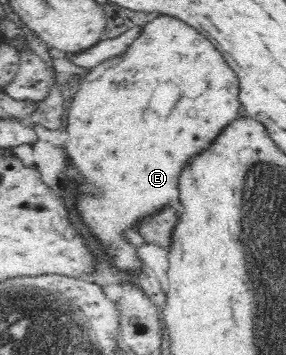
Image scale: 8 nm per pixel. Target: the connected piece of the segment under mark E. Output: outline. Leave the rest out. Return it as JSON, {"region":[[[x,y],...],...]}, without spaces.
{"region":[[[151,16],[146,22],[146,26],[142,28],[140,36],[130,44],[130,50],[127,49],[123,54],[104,60],[104,62],[88,70],[84,77],[81,78],[78,90],[72,99],[68,112],[68,121],[64,128],[68,130],[68,140],[66,140],[64,149],[67,156],[70,156],[74,168],[80,172],[80,178],[84,180],[78,187],[78,216],[82,216],[82,222],[90,228],[92,236],[96,236],[104,244],[104,252],[110,256],[112,266],[116,266],[122,272],[134,272],[134,270],[140,268],[141,259],[136,252],[137,247],[126,240],[126,230],[134,228],[136,222],[142,220],[144,216],[150,216],[150,214],[158,212],[158,208],[164,208],[164,206],[168,206],[172,202],[178,203],[178,174],[180,174],[182,166],[194,154],[202,152],[202,148],[208,148],[210,142],[214,140],[214,136],[218,136],[218,132],[222,132],[222,128],[226,124],[230,124],[230,120],[238,118],[238,112],[240,112],[238,92],[240,92],[238,90],[238,78],[224,64],[224,56],[216,50],[216,46],[210,40],[206,40],[202,34],[198,34],[194,28],[190,28],[188,24],[182,24],[182,20],[178,20],[174,16],[156,16],[156,18]]]}

